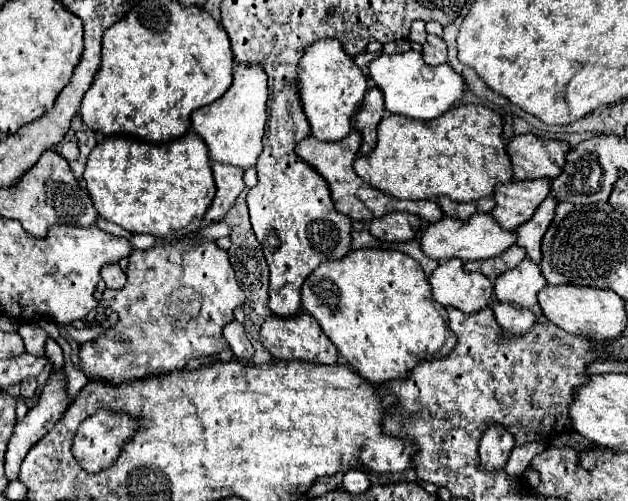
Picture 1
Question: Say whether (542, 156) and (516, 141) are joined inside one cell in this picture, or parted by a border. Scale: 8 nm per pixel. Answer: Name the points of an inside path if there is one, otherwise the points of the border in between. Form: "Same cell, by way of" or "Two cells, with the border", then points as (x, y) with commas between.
Same cell, by way of (529, 150)

